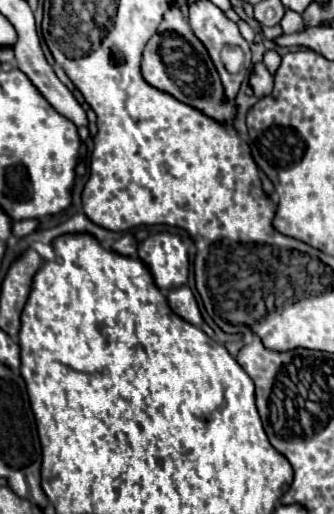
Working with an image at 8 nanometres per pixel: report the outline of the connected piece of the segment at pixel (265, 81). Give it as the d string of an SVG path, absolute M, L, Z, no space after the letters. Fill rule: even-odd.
M255 63L249 83L251 83L253 93L257 97L265 97L265 95L269 95L273 91L273 77L271 77L271 73L267 71L267 67L263 63Z

